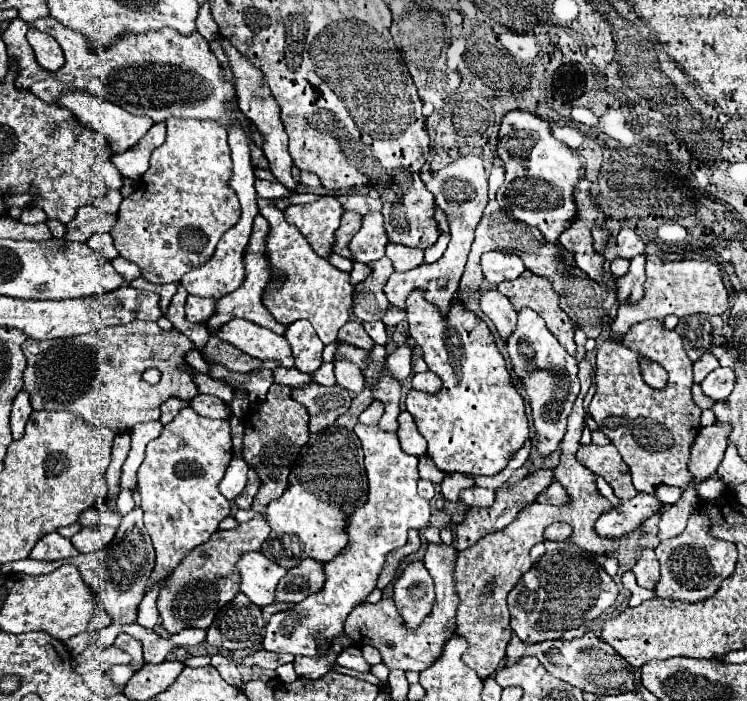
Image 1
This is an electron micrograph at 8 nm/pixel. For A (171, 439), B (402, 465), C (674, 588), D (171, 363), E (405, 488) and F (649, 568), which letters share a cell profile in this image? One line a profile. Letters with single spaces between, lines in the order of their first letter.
A
B E
C
D
F

